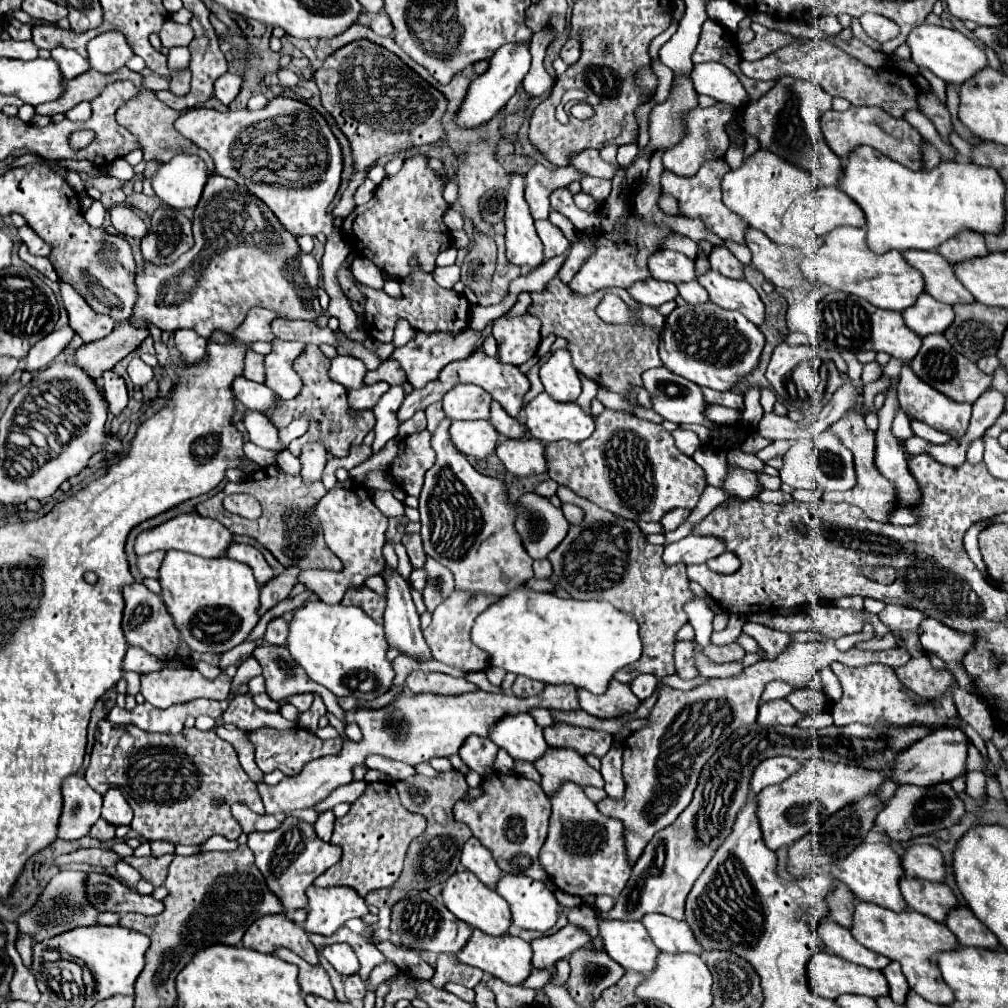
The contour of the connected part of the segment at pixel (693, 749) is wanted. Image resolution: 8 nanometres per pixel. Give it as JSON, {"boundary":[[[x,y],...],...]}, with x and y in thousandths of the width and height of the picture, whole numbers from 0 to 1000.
{"boundary":[[[787,637],[771,655],[755,655],[727,673],[705,673],[684,687],[656,679],[652,696],[642,710],[642,718],[636,724],[628,726],[618,740],[620,792],[616,796],[600,792],[592,798],[592,802],[600,810],[618,815],[620,845],[624,857],[630,857],[634,853],[650,825],[662,821],[684,800],[695,762],[717,738],[717,734],[723,732],[723,728],[735,718],[749,716],[753,702],[751,696],[759,679],[763,679],[765,675],[779,675],[783,679],[789,679],[789,683],[799,683],[805,669],[814,667],[814,663],[822,661],[824,657],[834,657],[840,661],[860,661],[870,657],[890,663],[902,655],[904,649],[892,641],[876,647],[856,647],[850,643],[832,647],[824,637]]]}

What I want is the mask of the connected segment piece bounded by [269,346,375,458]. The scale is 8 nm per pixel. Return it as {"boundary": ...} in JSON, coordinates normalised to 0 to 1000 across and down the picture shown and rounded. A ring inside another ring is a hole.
{"boundary":[[[305,343],[303,349],[299,349],[295,353],[295,357],[293,357],[293,369],[301,377],[299,391],[295,395],[287,397],[287,399],[277,397],[275,405],[271,405],[267,409],[267,413],[271,415],[271,421],[275,425],[287,423],[287,419],[291,415],[297,415],[297,413],[307,415],[307,427],[299,435],[295,435],[295,437],[289,438],[287,448],[295,452],[295,448],[299,446],[301,440],[311,438],[311,437],[318,437],[322,440],[324,448],[328,448],[334,454],[342,454],[346,450],[346,444],[358,440],[360,435],[364,433],[364,429],[370,427],[370,421],[372,421],[370,409],[366,409],[366,415],[348,413],[348,405],[344,401],[344,389],[342,389],[342,385],[338,385],[338,381],[334,381],[334,379],[330,379],[326,375],[326,371],[324,371],[326,369],[326,355],[316,347],[316,343]]]}

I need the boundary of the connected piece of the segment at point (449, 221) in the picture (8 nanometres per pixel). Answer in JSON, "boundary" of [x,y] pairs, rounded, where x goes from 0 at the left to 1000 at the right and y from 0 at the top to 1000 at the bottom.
{"boundary":[[[449,206],[443,208],[441,222],[443,222],[445,228],[457,228],[459,226],[459,214],[457,214],[457,210],[455,208],[449,208]]]}

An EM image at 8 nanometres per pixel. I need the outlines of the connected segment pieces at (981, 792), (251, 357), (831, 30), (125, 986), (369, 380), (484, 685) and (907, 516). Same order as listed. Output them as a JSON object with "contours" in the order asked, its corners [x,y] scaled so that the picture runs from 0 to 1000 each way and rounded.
{"contours":[[[[961,766],[957,786],[967,794],[977,794],[977,770],[971,766]]],[[[251,347],[245,349],[245,355],[243,355],[243,375],[245,377],[263,381],[263,363],[261,363],[261,357],[263,357],[261,351],[255,351]]],[[[814,16],[813,20],[811,20],[811,24],[813,24],[813,28],[816,28],[816,32],[820,32],[820,34],[832,34],[836,28],[834,28],[834,24],[832,24],[832,20],[830,20],[830,16]]],[[[88,919],[88,921],[74,921],[72,925],[55,929],[45,933],[33,940],[33,948],[37,948],[37,966],[41,966],[41,948],[45,942],[59,942],[68,944],[74,950],[80,950],[86,960],[92,964],[96,980],[102,982],[102,992],[124,986],[130,988],[134,982],[134,972],[144,958],[144,944],[148,940],[148,931],[134,923],[126,923],[122,919]]],[[[380,357],[380,361],[372,369],[364,369],[362,373],[362,381],[374,381],[374,379],[400,383],[404,379],[404,373],[392,357]]],[[[467,667],[462,671],[462,675],[471,679],[476,685],[485,688],[499,688],[497,681],[489,681],[482,672],[481,667]]],[[[902,502],[902,506],[898,506],[898,504],[890,504],[890,508],[884,510],[884,518],[894,520],[894,522],[896,522],[896,520],[898,520],[898,522],[900,522],[900,520],[902,520],[902,522],[910,520],[912,514],[906,510],[906,506],[908,506],[906,502]]]]}

